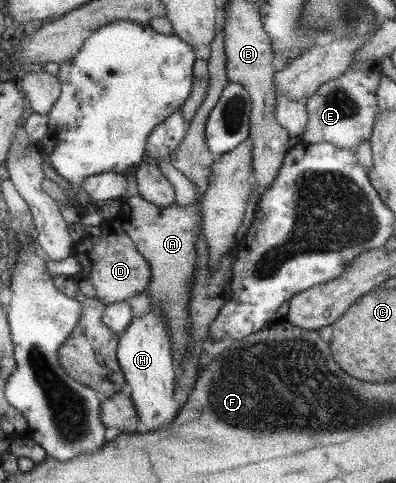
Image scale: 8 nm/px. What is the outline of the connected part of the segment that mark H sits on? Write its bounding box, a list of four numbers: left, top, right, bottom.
[116,303,179,433]

